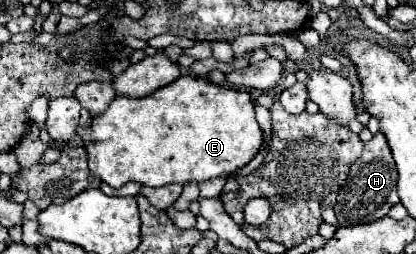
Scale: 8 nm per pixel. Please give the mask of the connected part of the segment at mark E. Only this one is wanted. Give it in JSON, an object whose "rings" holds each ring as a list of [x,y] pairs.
{"rings":[[[181,75],[171,85],[139,99],[117,95],[111,105],[99,113],[99,117],[91,119],[87,129],[79,129],[79,137],[87,149],[91,173],[115,189],[129,181],[147,187],[161,187],[169,183],[185,185],[187,181],[207,181],[219,175],[229,175],[235,169],[245,167],[263,143],[263,131],[255,119],[251,93],[211,83],[199,75]]]}

